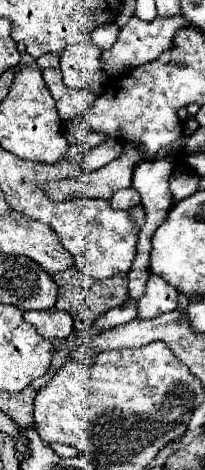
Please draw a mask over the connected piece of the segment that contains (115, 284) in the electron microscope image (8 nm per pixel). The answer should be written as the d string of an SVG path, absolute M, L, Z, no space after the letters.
M71 266L69 270L65 272L59 272L59 274L53 274L53 280L55 284L59 286L59 298L57 298L57 304L55 308L57 310L65 310L73 316L73 322L75 322L75 330L87 330L91 328L99 316L103 316L105 312L109 312L111 308L115 306L121 306L127 302L127 282L125 282L125 274L117 274L109 280L93 280L89 278L87 274L81 274L75 266Z

